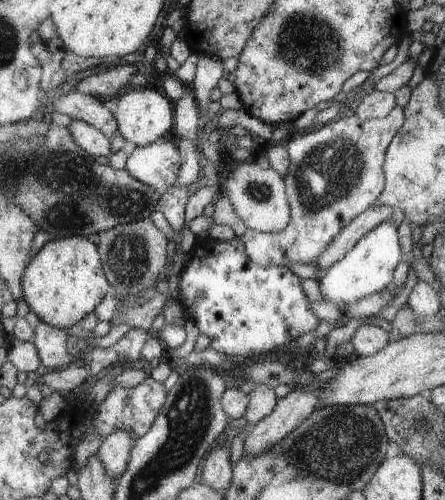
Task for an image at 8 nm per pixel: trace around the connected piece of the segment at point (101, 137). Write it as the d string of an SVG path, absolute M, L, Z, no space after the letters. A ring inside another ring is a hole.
M74 119L67 128L75 144L89 155L108 158L112 155L109 136L103 130L97 130L78 119Z

